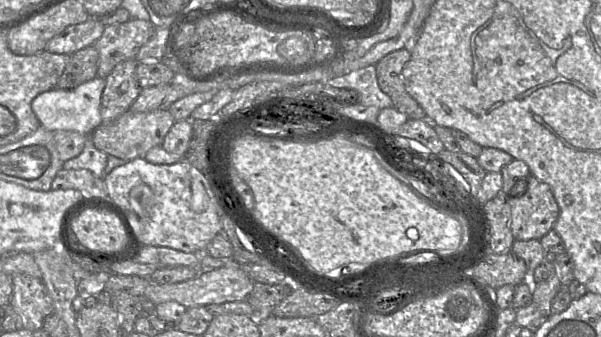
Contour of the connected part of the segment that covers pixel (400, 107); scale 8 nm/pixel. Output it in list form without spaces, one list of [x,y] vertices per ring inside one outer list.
[[[410,47],[395,50],[376,64],[376,76],[380,89],[393,101],[393,107],[409,119],[426,119],[426,112],[406,91],[402,69],[410,59]]]

